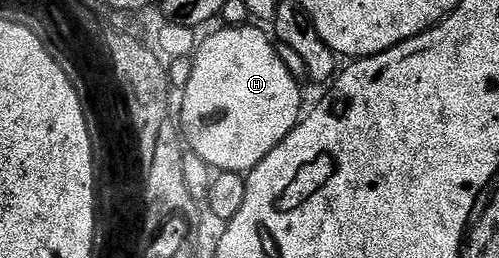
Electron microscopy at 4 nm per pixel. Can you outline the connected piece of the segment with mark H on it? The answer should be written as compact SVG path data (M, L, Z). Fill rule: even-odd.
M221 26L218 32L211 33L205 41L202 39L196 45L196 51L193 52L191 57L193 69L191 70L190 82L179 96L181 98L179 127L183 133L188 151L199 154L199 158L203 158L203 162L217 172L240 172L242 174L252 172L254 166L263 162L263 158L267 158L267 154L271 154L271 150L275 150L275 146L279 146L279 142L283 142L283 138L287 138L287 134L291 134L291 130L297 124L297 121L302 119L303 108L301 112L301 84L299 80L288 72L283 58L279 58L279 54L276 52L276 43L271 39L270 33L261 26Z

